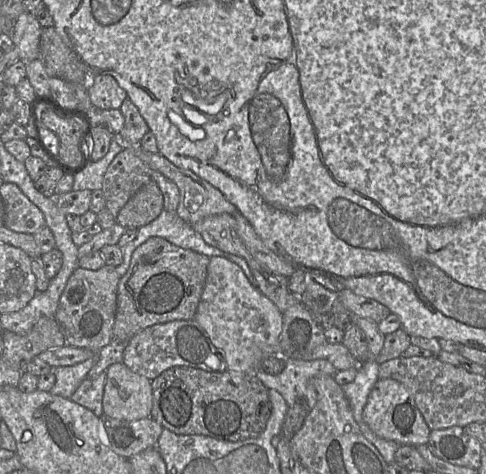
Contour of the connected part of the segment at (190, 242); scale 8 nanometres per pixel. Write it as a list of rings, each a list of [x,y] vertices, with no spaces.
[[[165,209],[151,223],[140,227],[137,230],[136,238],[122,248],[123,261],[119,266],[116,266],[116,271],[120,277],[126,273],[134,250],[151,237],[162,237],[178,247],[190,249],[209,258],[213,256],[224,257],[237,264],[247,279],[256,286],[249,265],[243,258],[207,244],[202,236],[191,225],[182,220],[176,212]]]

